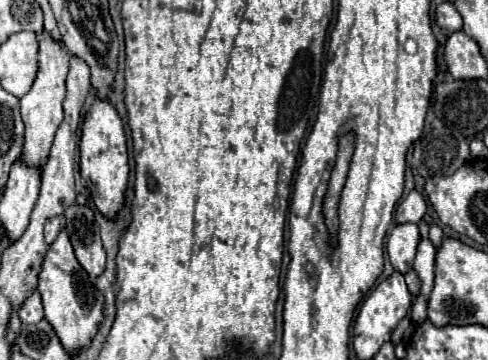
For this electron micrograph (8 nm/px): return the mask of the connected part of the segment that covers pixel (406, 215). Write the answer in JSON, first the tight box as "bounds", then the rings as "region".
{"bounds":[396,190,428,224],"region":[[[412,190],[404,200],[400,200],[398,208],[396,208],[396,220],[400,224],[404,222],[420,222],[422,216],[426,214],[428,206],[424,196],[418,190]]]}

